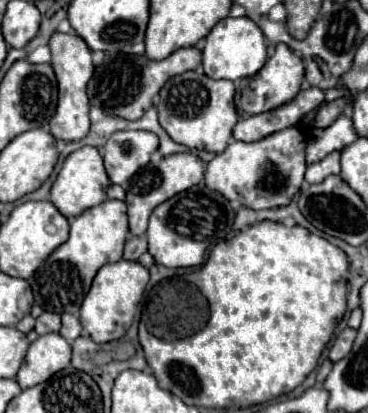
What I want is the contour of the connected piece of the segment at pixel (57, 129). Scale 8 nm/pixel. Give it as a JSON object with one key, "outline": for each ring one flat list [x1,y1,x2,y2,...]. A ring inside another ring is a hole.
{"outline":[[55,32,49,40,49,48,51,48,51,56,53,56,51,66,55,70,57,84,59,84,57,110,49,122,51,134,63,142,79,142,89,132,89,116,87,116,89,114,89,98,85,94,85,88,87,88,89,78,93,76,91,50,83,42,83,38,77,36,75,32,67,32,67,34]]}

